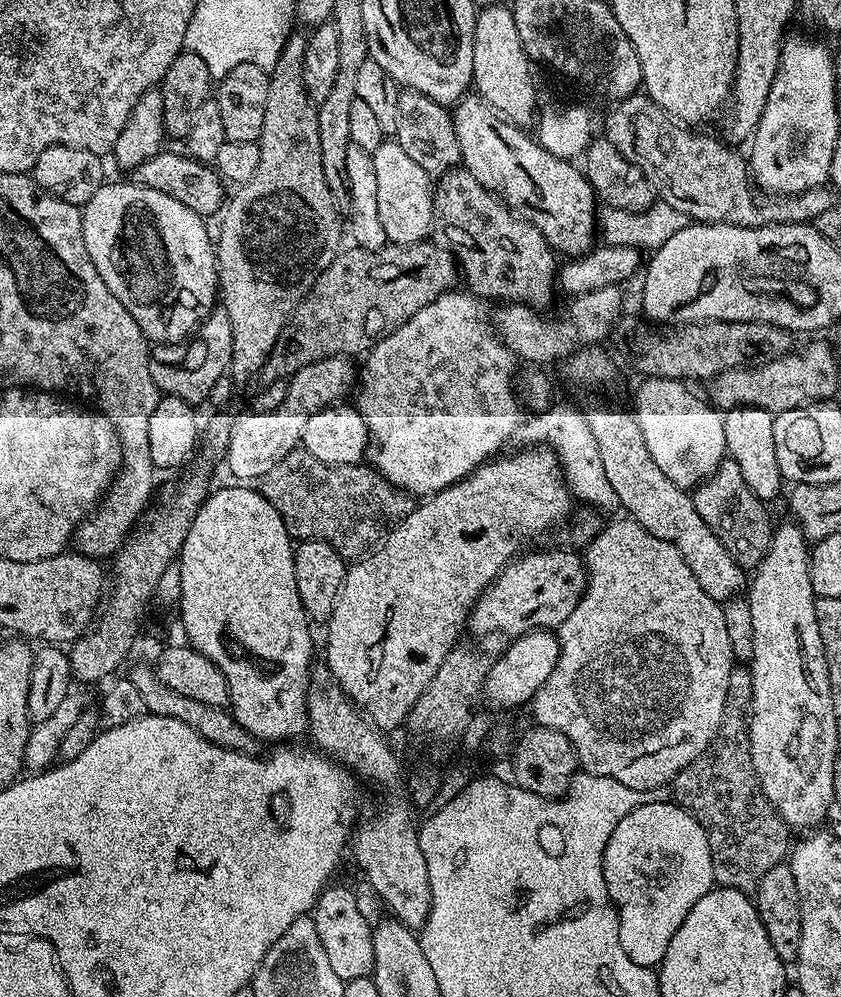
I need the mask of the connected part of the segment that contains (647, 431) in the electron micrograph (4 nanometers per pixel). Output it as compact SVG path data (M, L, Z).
M654 376L643 381L645 384L636 392L636 408L634 415L638 422L638 430L642 430L642 438L646 442L646 450L650 450L650 458L658 465L658 470L674 482L674 486L685 490L695 489L706 477L715 472L716 467L726 458L726 430L724 417L707 399L699 400L691 392L689 385L682 380L668 380L665 376Z

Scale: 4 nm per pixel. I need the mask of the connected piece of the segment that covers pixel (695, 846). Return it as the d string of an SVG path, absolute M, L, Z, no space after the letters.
M652 800L636 805L610 834L604 851L604 881L616 909L618 938L630 962L655 969L664 960L670 938L694 910L694 902L714 887L714 866L706 830L675 802Z

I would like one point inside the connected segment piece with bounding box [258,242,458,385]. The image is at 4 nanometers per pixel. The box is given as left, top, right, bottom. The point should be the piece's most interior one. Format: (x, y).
(362, 296)

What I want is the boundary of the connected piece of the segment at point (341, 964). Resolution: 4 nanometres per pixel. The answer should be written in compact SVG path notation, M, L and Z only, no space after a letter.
M325 887L316 900L316 907L310 915L318 926L318 938L322 938L322 947L330 961L334 974L344 981L354 978L366 978L374 971L374 938L373 925L368 924L356 896L348 888Z

